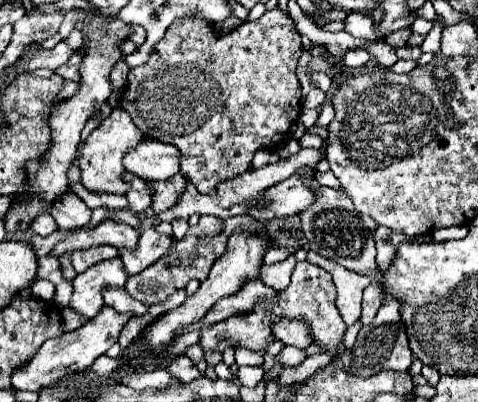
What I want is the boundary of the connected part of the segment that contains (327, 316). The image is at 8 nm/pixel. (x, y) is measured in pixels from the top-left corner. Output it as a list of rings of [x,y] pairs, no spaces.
[[[303,261],[303,263],[297,263],[297,269],[291,275],[289,287],[281,291],[281,299],[275,305],[279,305],[283,309],[283,317],[305,319],[311,325],[311,333],[313,333],[315,341],[323,343],[327,351],[335,351],[341,345],[343,333],[347,329],[347,325],[341,319],[341,313],[335,305],[335,299],[337,299],[337,291],[331,281],[331,275],[325,269]]]

